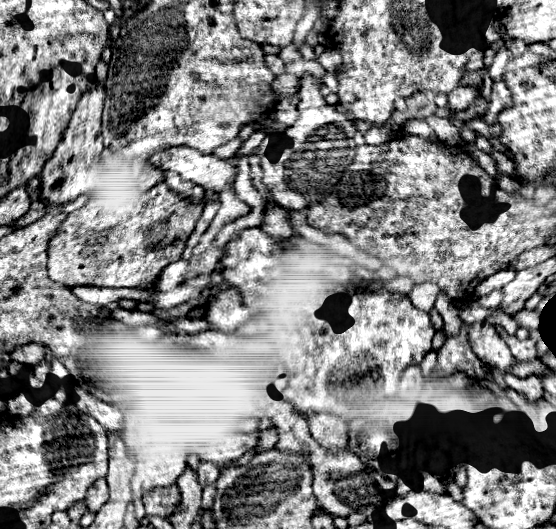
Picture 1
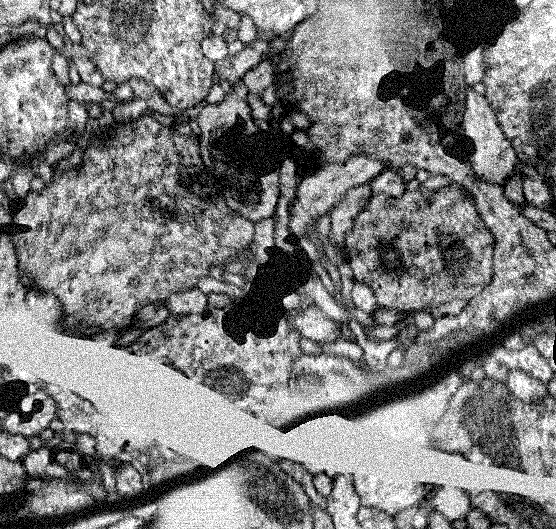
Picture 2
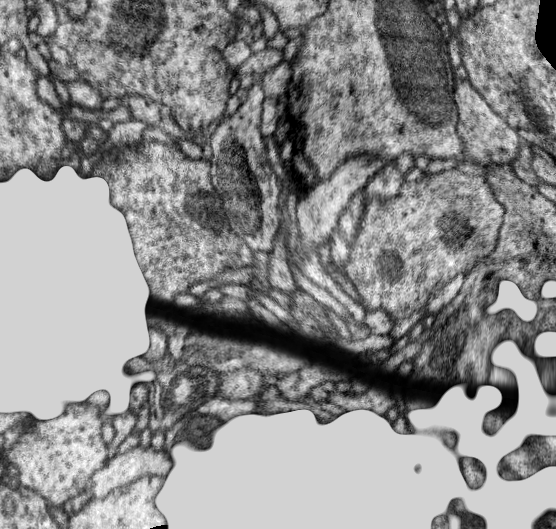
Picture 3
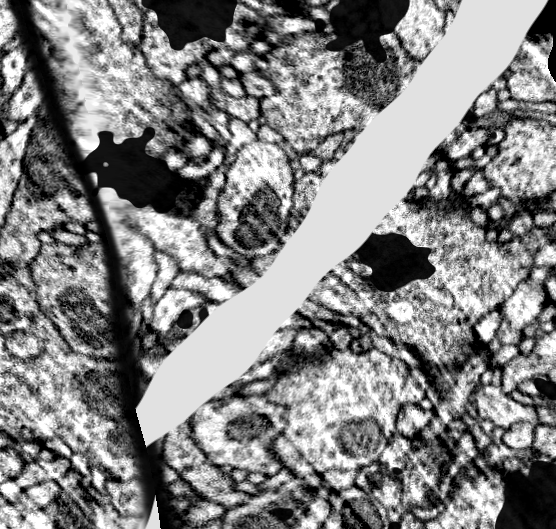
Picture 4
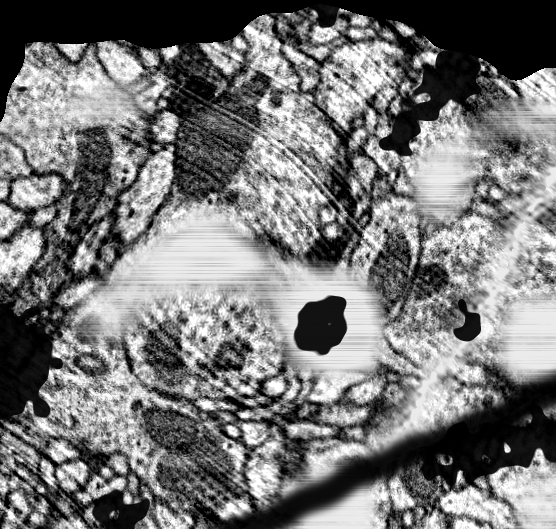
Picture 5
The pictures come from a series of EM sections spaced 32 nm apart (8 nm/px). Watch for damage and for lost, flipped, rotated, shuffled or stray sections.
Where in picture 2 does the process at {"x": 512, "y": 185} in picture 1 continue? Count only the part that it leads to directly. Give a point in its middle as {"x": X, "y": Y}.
{"x": 76, "y": 158}

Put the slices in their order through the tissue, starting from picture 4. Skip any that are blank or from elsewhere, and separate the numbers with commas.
4, 5, 2, 3, 1

